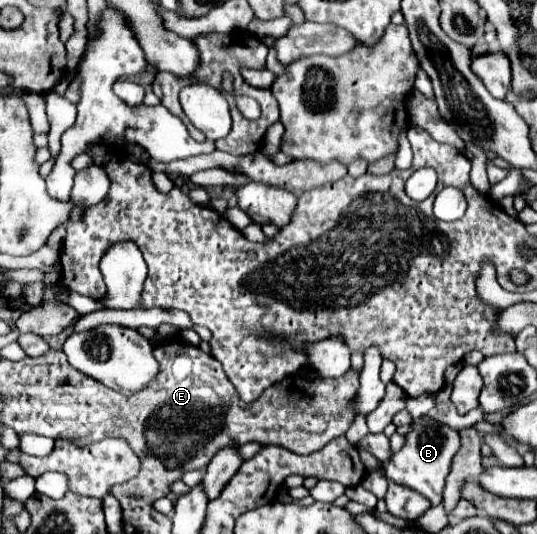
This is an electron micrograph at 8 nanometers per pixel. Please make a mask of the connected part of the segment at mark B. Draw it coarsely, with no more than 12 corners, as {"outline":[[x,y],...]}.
{"outline":[[413,423],[387,479],[441,503],[459,433]]}

